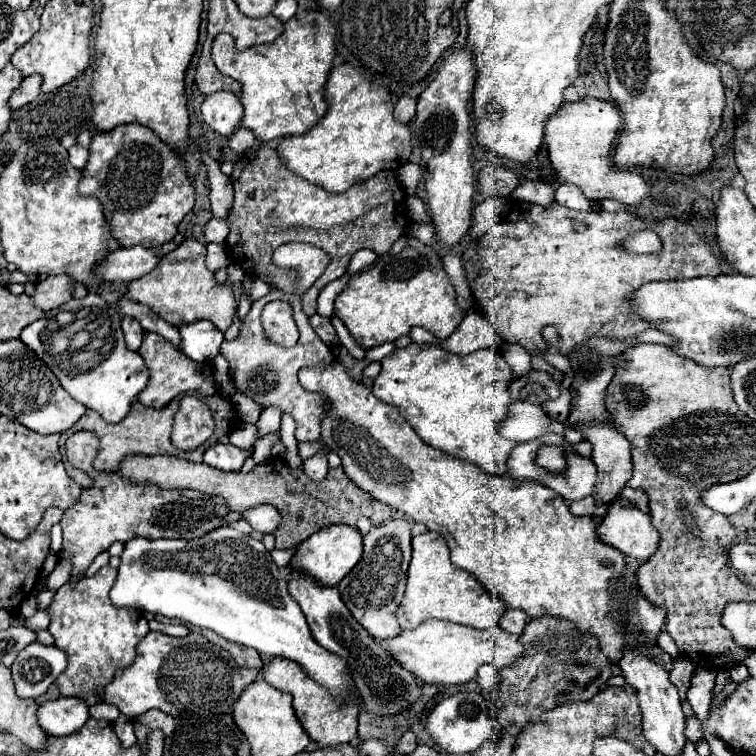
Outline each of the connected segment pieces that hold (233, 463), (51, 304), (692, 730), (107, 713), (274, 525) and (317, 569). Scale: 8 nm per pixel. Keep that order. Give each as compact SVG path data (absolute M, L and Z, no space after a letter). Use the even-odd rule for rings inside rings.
M215 444L211 448L207 448L205 452L205 464L217 468L217 470L239 470L243 466L243 462L253 454L253 448L249 452L241 452L241 448L235 448L231 446L231 452L229 452L229 446L227 444Z
M49 276L41 282L37 282L35 292L31 294L33 306L43 312L49 312L51 308L57 308L57 306L69 302L73 298L71 296L73 284L75 284L75 280L71 276Z
M696 716L687 719L689 721L686 724L685 735L687 738L691 738L691 741L696 745L697 743L704 741L704 736L700 729L700 724Z
M97 702L93 706L89 706L89 714L91 718L97 718L97 720L109 720L109 722L115 722L119 718L119 710L113 706L113 704L107 704L107 702Z
M267 504L241 512L241 518L247 520L253 530L259 530L263 534L273 534L281 524L281 514L273 506L267 506Z
M335 524L335 526L321 528L319 532L309 536L305 542L301 542L289 568L301 568L309 576L313 576L317 582L327 586L337 586L343 580L343 576L349 574L351 568L357 564L361 554L363 554L363 536L359 534L359 530L345 524Z

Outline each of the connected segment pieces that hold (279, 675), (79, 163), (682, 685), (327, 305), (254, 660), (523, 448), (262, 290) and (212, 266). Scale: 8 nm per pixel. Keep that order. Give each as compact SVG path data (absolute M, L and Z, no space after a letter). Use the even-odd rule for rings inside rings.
M271 658L269 664L265 666L265 682L289 692L293 696L293 710L297 720L301 722L303 730L307 732L307 736L311 738L311 742L315 742L319 748L331 748L331 746L339 746L345 744L353 738L357 738L357 714L359 708L355 704L349 704L345 708L339 708L333 702L333 696L329 694L329 690L317 686L317 682L313 682L307 674L303 674L303 670L287 660L287 658Z
M75 144L69 148L69 162L75 166L75 168L85 168L87 164L87 158L89 158L89 150L83 148L81 144Z
M675 658L675 660L673 660L673 670L669 672L669 674L671 674L669 678L671 678L671 682L677 686L681 700L687 698L689 680L691 680L695 668L697 668L697 666L695 666L691 660L687 660L687 658Z
M343 274L341 278L333 280L331 284L327 284L327 286L321 290L319 300L317 300L317 314L319 314L319 316L323 316L323 318L331 318L331 316L333 316L333 302L335 302L337 294L345 288L347 280L349 280L349 274Z
M199 628L199 632L201 632L211 644L225 648L225 650L233 656L233 660L237 662L237 666L241 666L241 668L261 668L261 666L263 666L261 656L259 656L257 650L247 648L247 646L239 646L239 644L233 644L233 642L229 642L229 640L225 640L225 638L209 632L209 630L203 630L203 628Z
M539 438L517 444L507 460L507 466L509 466L507 476L515 478L515 480L533 480L533 482L541 484L545 480L545 474L549 474L535 464L535 454L543 444L547 444L547 442L541 442Z
M245 276L243 288L249 292L249 296L251 296L253 300L259 300L261 296L265 296L265 294L269 292L269 284L265 284L265 282L257 280L257 278L251 278L251 276Z
M207 244L207 268L211 272L217 272L219 268L225 268L231 264L231 256L227 254L225 244Z

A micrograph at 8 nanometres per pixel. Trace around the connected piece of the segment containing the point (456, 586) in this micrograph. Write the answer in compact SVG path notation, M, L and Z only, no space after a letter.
M423 532L413 538L413 558L407 570L407 588L397 610L397 622L403 630L417 628L429 618L443 618L463 626L487 630L499 622L503 612L503 602L495 600L469 572L451 564L449 546L441 534Z

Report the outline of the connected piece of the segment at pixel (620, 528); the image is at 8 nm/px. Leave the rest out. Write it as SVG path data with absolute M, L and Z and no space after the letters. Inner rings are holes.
M617 500L607 508L607 516L597 526L597 534L603 544L643 562L659 546L659 532L653 528L651 516L627 500Z

